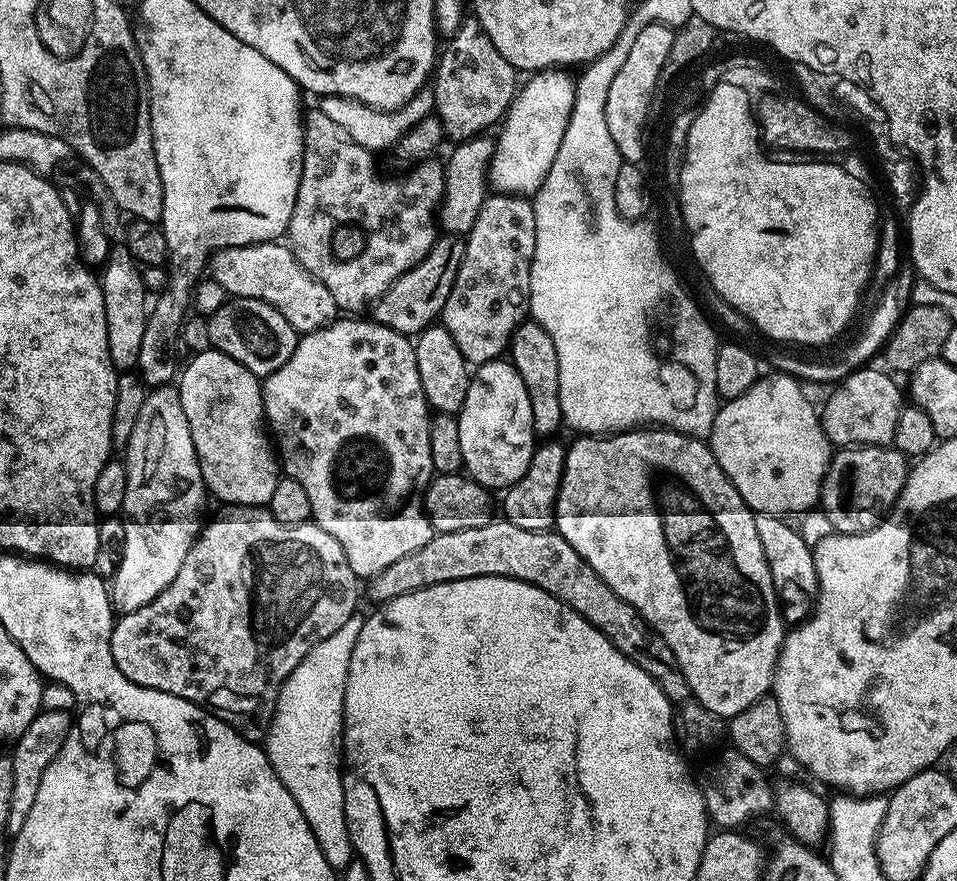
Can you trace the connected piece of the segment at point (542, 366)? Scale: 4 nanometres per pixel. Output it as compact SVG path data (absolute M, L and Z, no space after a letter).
M531 318L525 319L512 332L510 363L516 367L518 374L522 374L522 382L526 382L526 394L530 394L530 410L534 414L537 437L551 437L564 424L562 398L558 392L558 350L554 338L543 325Z

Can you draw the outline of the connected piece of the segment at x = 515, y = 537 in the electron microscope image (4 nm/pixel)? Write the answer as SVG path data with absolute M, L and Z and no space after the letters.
M493 518L486 526L470 526L470 530L436 532L426 546L418 546L418 550L406 554L406 558L390 562L386 570L371 577L370 584L376 602L387 602L426 586L479 576L505 576L538 585L581 612L593 626L604 631L620 651L637 662L653 666L659 660L675 661L674 650L664 637L653 630L636 607L627 604L555 530L522 530L522 526L514 526L514 522Z

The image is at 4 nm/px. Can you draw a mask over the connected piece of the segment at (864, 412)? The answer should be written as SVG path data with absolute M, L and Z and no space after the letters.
M865 366L849 372L829 394L824 408L822 404L824 432L833 445L888 446L895 441L900 409L905 407L906 400L900 397L900 388L891 380L892 376L887 371L879 372L872 367L876 366Z

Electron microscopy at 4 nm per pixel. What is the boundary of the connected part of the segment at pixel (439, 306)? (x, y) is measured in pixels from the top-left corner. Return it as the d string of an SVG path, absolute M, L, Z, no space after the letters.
M444 234L437 239L435 246L428 251L426 258L418 262L410 270L406 270L391 284L379 300L375 301L375 319L381 324L405 334L419 334L433 323L432 320L443 313L446 298L450 298L452 283L460 269L464 257L465 241L456 234Z

